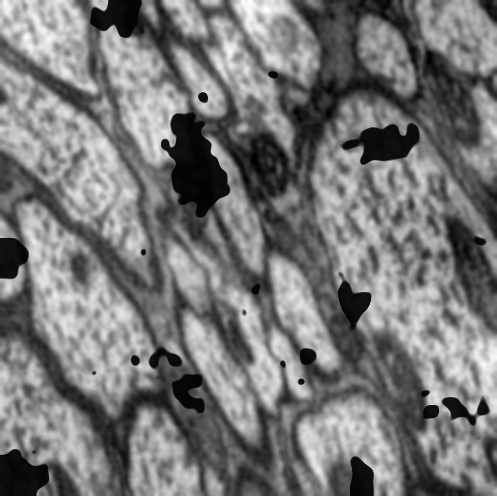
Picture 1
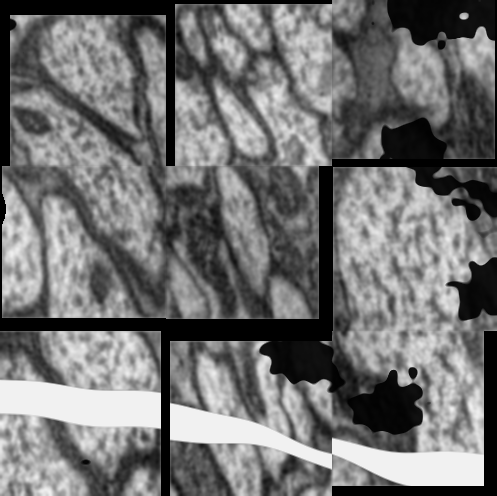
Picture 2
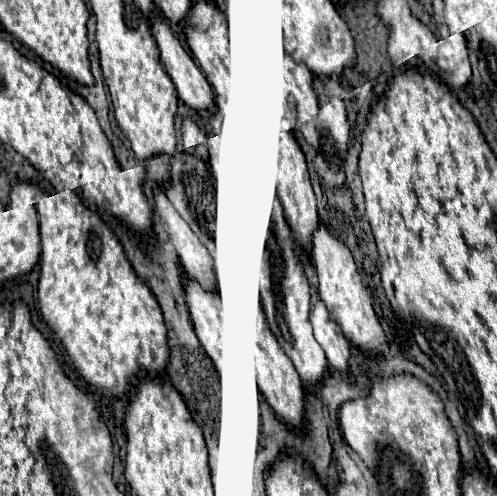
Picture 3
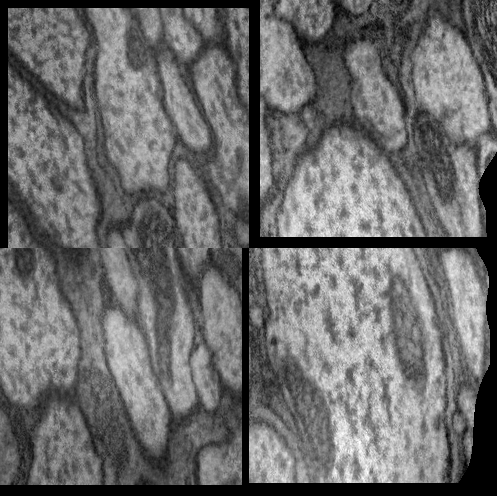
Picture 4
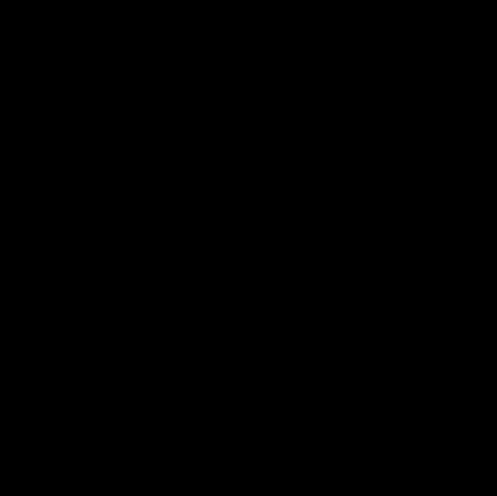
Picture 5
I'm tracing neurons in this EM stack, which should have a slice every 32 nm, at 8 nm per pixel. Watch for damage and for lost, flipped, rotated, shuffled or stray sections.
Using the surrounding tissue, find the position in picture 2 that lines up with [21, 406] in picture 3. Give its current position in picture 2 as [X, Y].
[22, 483]

